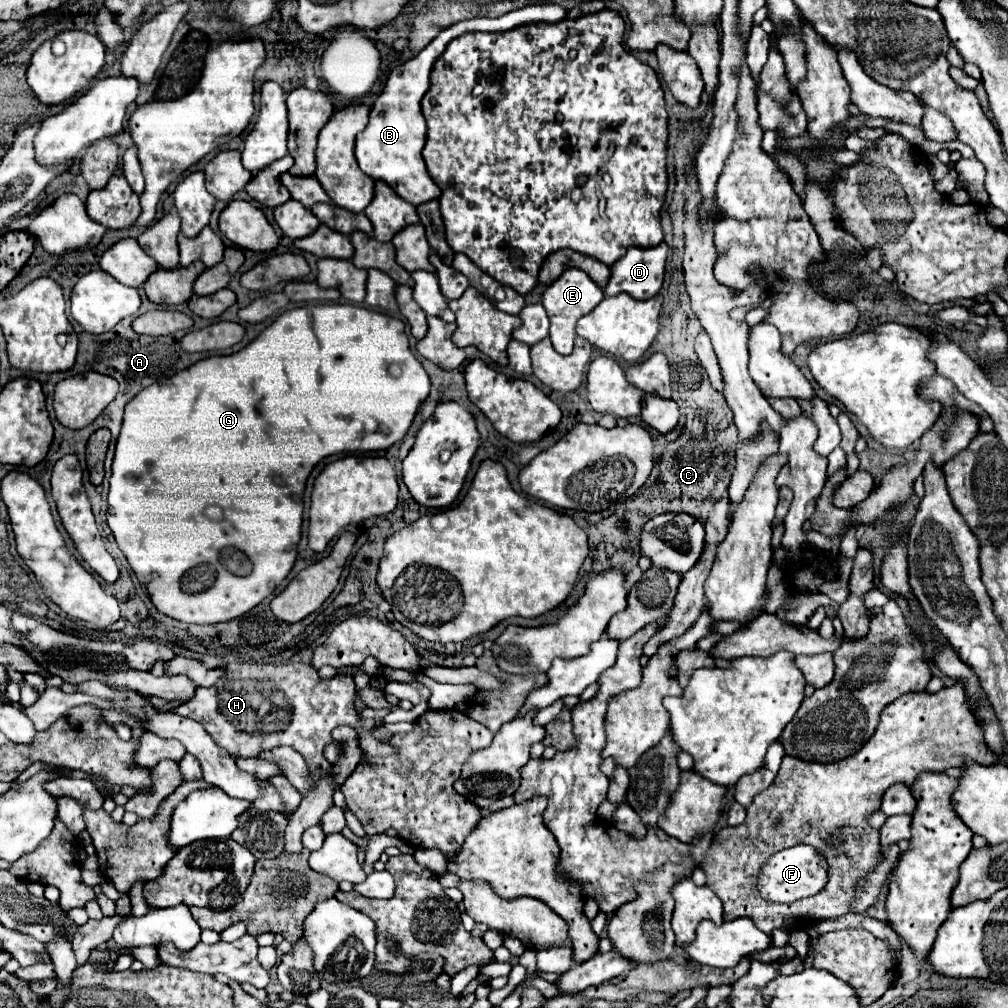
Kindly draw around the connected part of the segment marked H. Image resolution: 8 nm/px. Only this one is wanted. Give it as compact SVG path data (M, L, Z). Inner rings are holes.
M228 664L226 666L226 676L220 680L220 684L210 686L210 688L196 688L196 694L190 702L180 704L172 712L198 720L206 732L212 736L212 740L226 748L232 756L242 756L242 758L256 758L264 750L272 750L276 746L290 746L296 752L300 752L310 766L310 772L316 780L322 780L330 776L330 764L322 756L324 746L332 740L330 732L336 726L374 726L374 720L360 720L358 712L352 706L352 698L356 694L356 686L352 682L352 676L334 676L328 680L322 680L318 672L310 664Z

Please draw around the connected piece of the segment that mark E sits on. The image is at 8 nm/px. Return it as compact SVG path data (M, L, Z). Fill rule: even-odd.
M568 268L556 282L552 282L544 294L542 294L542 306L546 308L548 316L550 316L550 340L552 346L558 354L570 354L572 346L574 346L574 338L576 338L576 322L586 316L600 300L604 298L604 292L596 286L594 280L590 280L588 274L576 270L576 268Z

